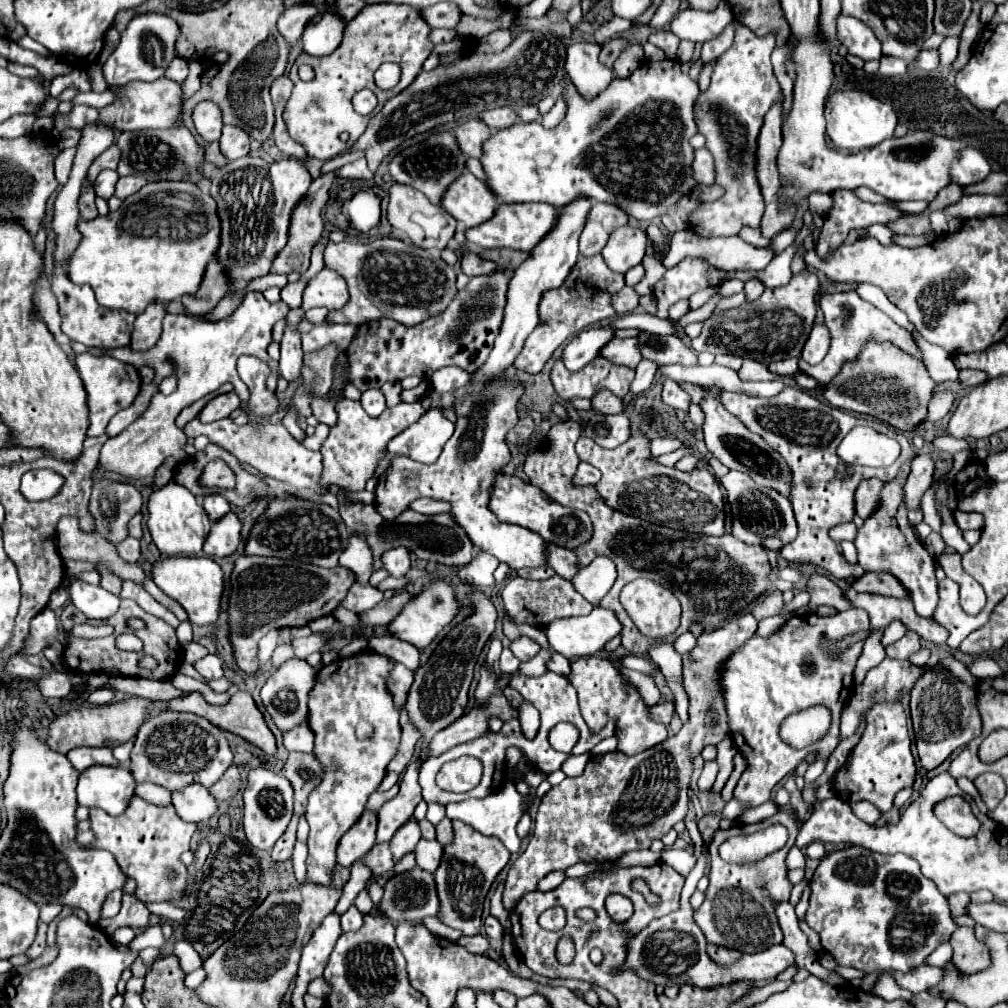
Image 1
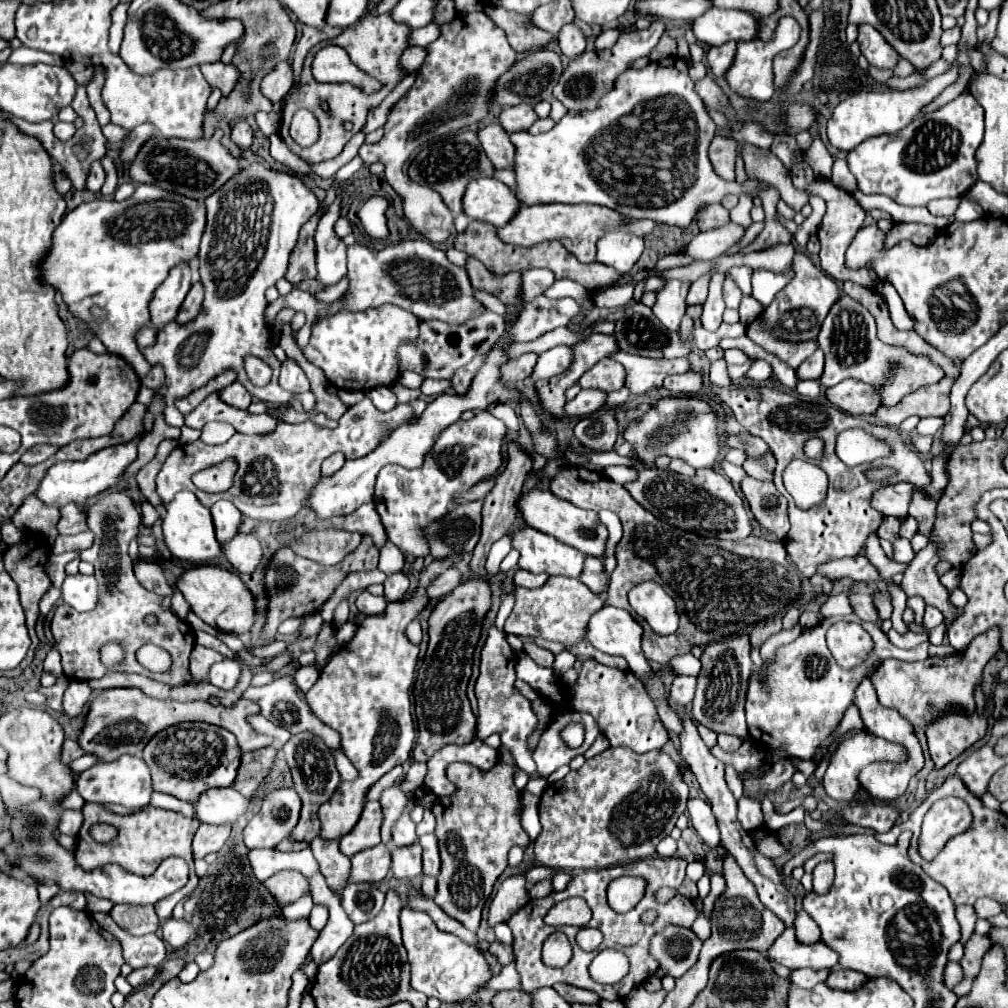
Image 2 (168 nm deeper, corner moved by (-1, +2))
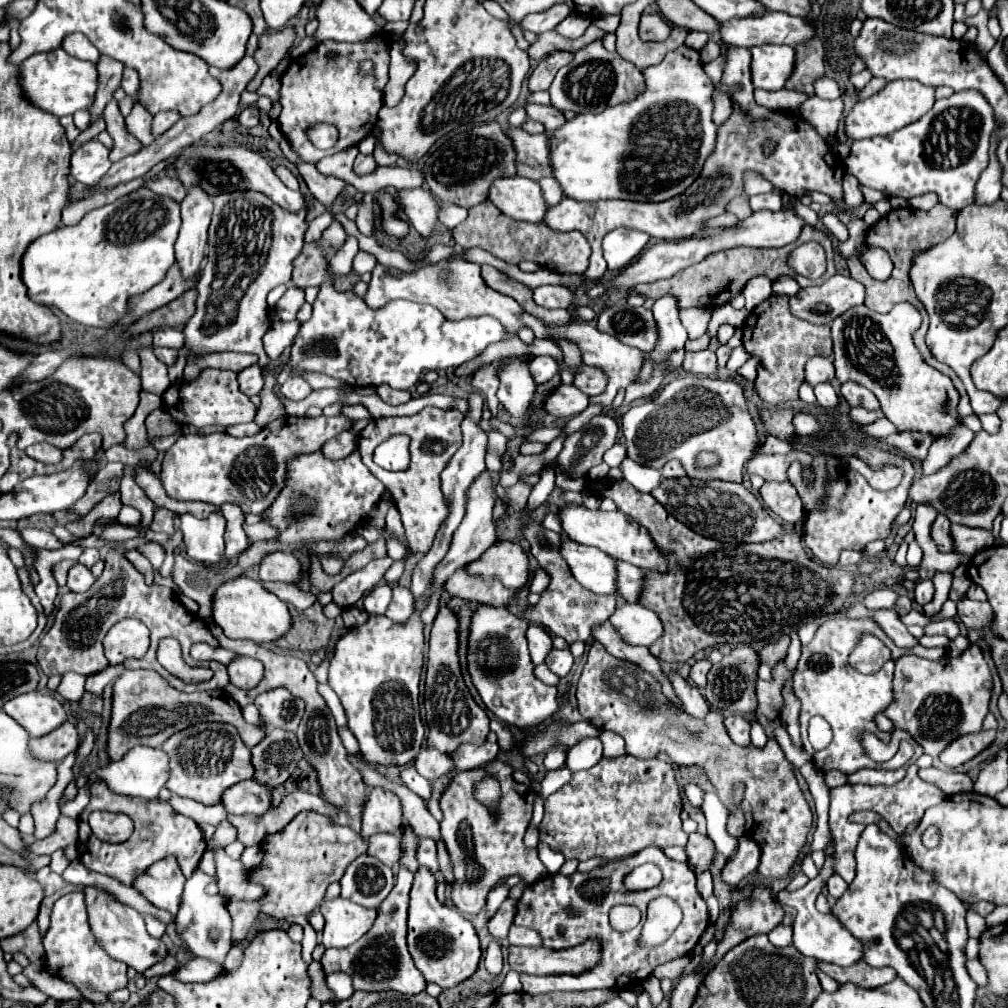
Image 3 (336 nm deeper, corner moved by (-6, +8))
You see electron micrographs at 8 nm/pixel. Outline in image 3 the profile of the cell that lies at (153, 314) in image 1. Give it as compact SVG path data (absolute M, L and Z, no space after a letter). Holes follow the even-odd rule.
M198 185L188 189L188 195L182 201L182 227L176 241L176 261L180 263L182 273L190 277L200 269L204 259L204 245L212 215L212 197Z

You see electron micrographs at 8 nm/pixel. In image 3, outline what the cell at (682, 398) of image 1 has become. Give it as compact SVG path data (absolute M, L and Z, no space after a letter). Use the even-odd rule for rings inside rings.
M710 349L696 351L696 353L686 353L682 367L684 367L684 371L700 373L700 375L712 375L718 369L716 367L716 355Z

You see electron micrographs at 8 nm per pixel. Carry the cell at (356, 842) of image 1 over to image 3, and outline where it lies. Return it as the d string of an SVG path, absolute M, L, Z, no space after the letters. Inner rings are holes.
M372 789L364 807L362 837L368 839L374 833L396 833L402 825L402 805L398 795L388 789Z

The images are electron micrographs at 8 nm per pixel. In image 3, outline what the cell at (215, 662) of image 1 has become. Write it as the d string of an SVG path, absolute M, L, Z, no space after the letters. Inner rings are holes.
M238 657L230 665L230 681L240 689L254 689L264 677L264 665L250 657Z

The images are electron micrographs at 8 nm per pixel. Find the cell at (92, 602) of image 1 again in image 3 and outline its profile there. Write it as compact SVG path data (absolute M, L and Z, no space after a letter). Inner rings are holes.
M76 563L74 567L70 567L68 571L68 587L70 591L76 591L76 593L82 593L86 589L90 589L94 585L94 575L90 573L88 567L84 567L82 563Z

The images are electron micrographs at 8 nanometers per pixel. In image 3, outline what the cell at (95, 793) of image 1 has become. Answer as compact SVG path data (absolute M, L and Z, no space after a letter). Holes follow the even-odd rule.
M134 747L130 749L130 753L126 753L126 757L122 757L120 761L112 761L106 767L98 767L92 769L90 773L90 781L94 783L96 779L106 781L106 785L120 795L130 795L130 797L144 797L144 799L156 799L160 789L166 785L168 777L170 777L170 757L162 751L162 749L154 749L154 747Z

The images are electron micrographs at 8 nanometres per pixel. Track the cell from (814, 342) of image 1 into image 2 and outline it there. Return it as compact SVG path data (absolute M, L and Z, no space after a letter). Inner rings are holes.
M817 349L809 359L805 359L799 369L797 369L797 377L799 379L819 379L823 371L823 351Z

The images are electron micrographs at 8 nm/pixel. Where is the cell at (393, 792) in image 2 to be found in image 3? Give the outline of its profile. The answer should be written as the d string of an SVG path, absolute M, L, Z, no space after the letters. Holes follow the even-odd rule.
M408 869L398 871L396 885L390 891L390 895L382 901L378 909L378 917L370 933L356 941L350 947L344 949L326 949L320 963L326 973L344 971L350 973L354 979L354 989L366 989L366 991L382 991L382 989L394 989L404 995L418 995L426 989L426 981L422 973L416 969L408 947L406 947L406 911L408 911L408 893L412 887L414 875Z

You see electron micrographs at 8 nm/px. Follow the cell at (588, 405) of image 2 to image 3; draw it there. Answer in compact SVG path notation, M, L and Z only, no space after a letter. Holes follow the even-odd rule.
M574 385L554 387L542 401L542 411L552 417L574 417L588 407L588 397Z

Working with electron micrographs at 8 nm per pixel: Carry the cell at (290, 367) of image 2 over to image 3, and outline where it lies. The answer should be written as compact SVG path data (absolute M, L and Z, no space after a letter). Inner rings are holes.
M292 375L292 377L280 387L280 391L282 391L282 395L284 395L286 399L290 399L290 401L300 401L300 399L304 399L304 397L308 397L308 395L312 393L312 387L310 387L308 381L304 381L302 377Z

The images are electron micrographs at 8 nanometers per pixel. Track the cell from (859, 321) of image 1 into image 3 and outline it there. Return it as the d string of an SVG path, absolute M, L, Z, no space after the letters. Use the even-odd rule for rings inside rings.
M898 303L886 315L870 311L866 305L854 307L854 309L842 313L832 323L834 367L836 367L836 379L840 383L856 381L858 385L864 385L878 397L884 417L896 425L898 433L918 431L918 433L926 433L926 435L932 435L934 439L938 439L938 437L946 437L948 433L952 433L952 429L962 425L962 417L958 413L960 395L958 395L952 379L948 375L936 371L934 367L930 367L922 359L920 351L916 349L912 335L914 335L914 331L920 329L920 323L922 323L920 311L910 303Z

